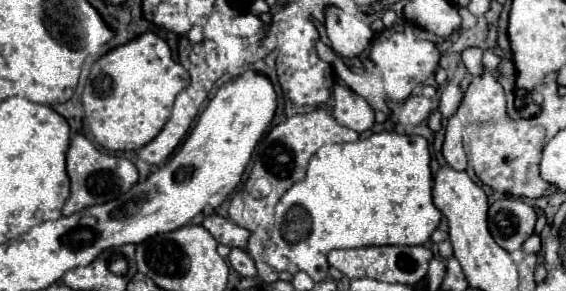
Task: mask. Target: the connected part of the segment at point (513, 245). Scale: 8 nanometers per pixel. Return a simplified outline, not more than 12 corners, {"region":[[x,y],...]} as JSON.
{"region":[[500,199],[488,211],[494,241],[508,253],[534,233],[536,211]]}

